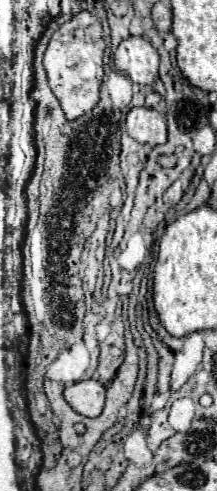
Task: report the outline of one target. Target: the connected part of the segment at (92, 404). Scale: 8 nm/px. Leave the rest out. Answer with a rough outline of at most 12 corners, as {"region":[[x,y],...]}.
{"region":[[98,379],[70,385],[64,397],[76,413],[98,417],[106,387]]}

